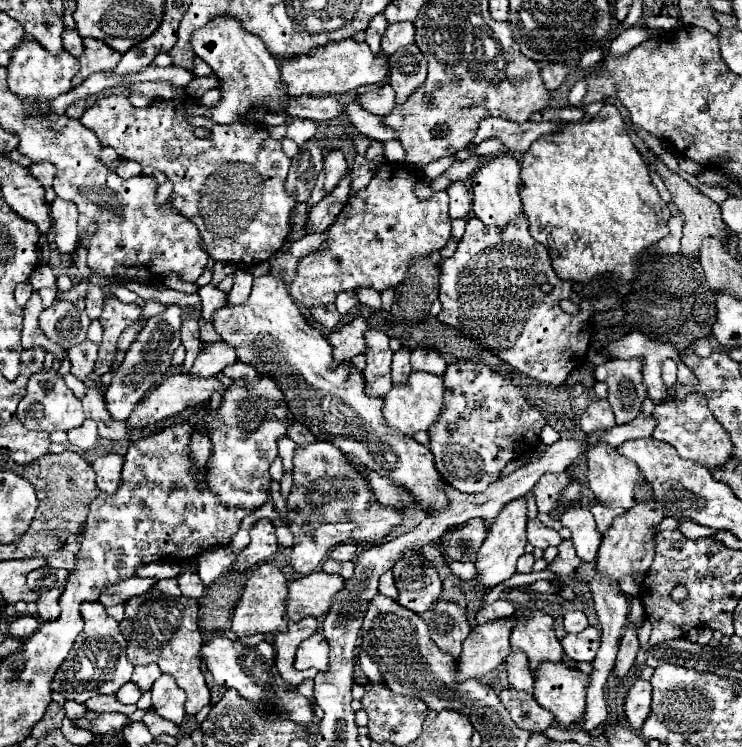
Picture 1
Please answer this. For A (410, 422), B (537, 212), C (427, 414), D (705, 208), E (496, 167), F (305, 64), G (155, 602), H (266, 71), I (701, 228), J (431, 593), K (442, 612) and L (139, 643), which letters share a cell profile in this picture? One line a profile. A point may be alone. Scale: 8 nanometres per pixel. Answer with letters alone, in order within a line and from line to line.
A C
B
D I
E
F
G L
H
J
K

